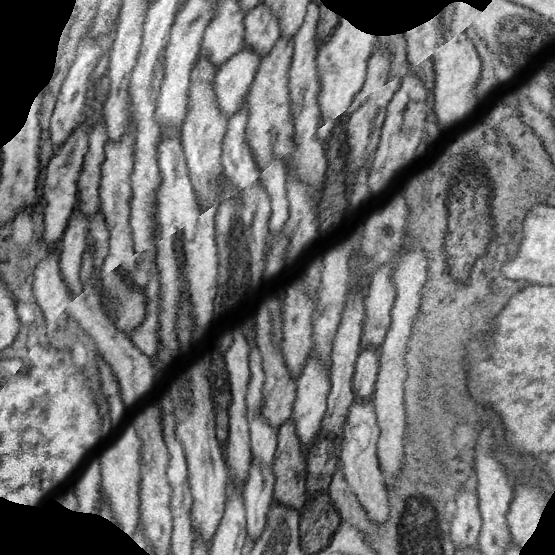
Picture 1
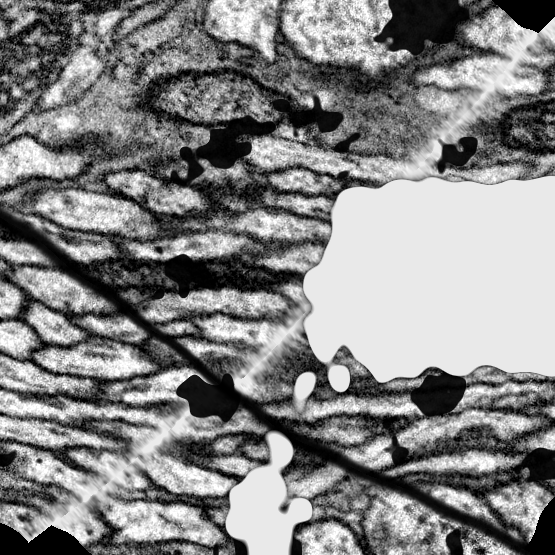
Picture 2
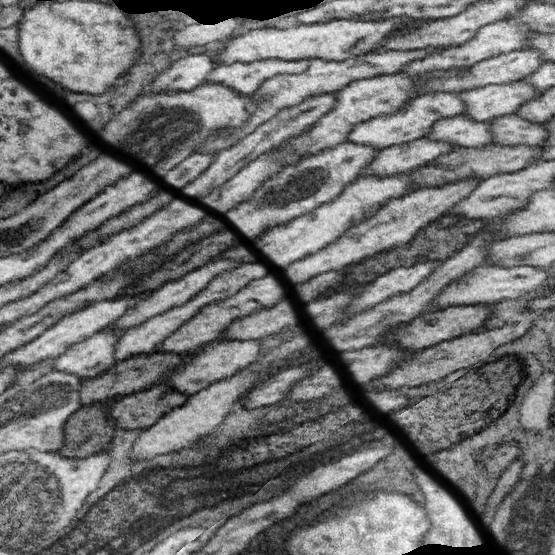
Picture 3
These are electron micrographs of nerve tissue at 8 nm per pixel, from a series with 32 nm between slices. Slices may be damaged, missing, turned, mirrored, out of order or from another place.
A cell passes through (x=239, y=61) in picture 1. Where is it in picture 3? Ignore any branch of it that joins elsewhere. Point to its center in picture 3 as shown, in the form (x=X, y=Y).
(x=462, y=131)

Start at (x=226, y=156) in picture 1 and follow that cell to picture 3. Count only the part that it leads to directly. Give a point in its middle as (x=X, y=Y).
(x=399, y=160)

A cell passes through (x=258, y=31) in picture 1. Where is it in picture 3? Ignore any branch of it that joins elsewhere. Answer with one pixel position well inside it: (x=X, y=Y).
(x=513, y=130)

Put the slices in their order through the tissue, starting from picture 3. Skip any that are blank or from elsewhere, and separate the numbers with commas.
3, 2, 1

